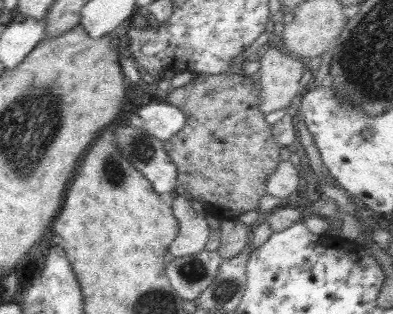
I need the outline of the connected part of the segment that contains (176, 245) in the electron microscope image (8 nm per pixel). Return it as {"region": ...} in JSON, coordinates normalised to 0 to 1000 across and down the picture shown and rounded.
{"region":[[[458,618],[433,640],[433,650],[443,691],[453,701],[455,739],[433,774],[430,803],[448,822],[519,799],[537,732],[524,707],[524,685],[496,672],[481,627],[468,634]]]}

